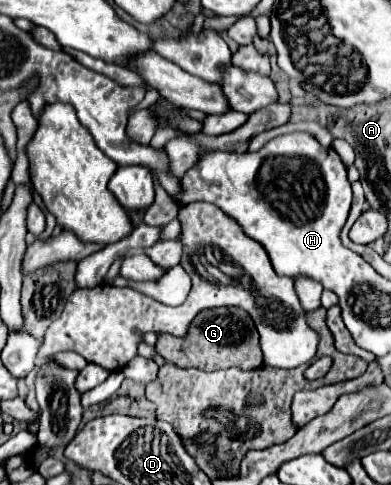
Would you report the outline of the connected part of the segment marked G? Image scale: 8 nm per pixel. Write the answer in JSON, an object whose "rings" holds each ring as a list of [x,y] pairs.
{"rings":[[[213,308],[203,310],[191,324],[191,330],[185,338],[159,336],[155,350],[167,362],[177,364],[179,368],[199,368],[199,370],[221,370],[237,366],[241,368],[241,346],[259,346],[259,334],[251,316],[241,308]]]}

